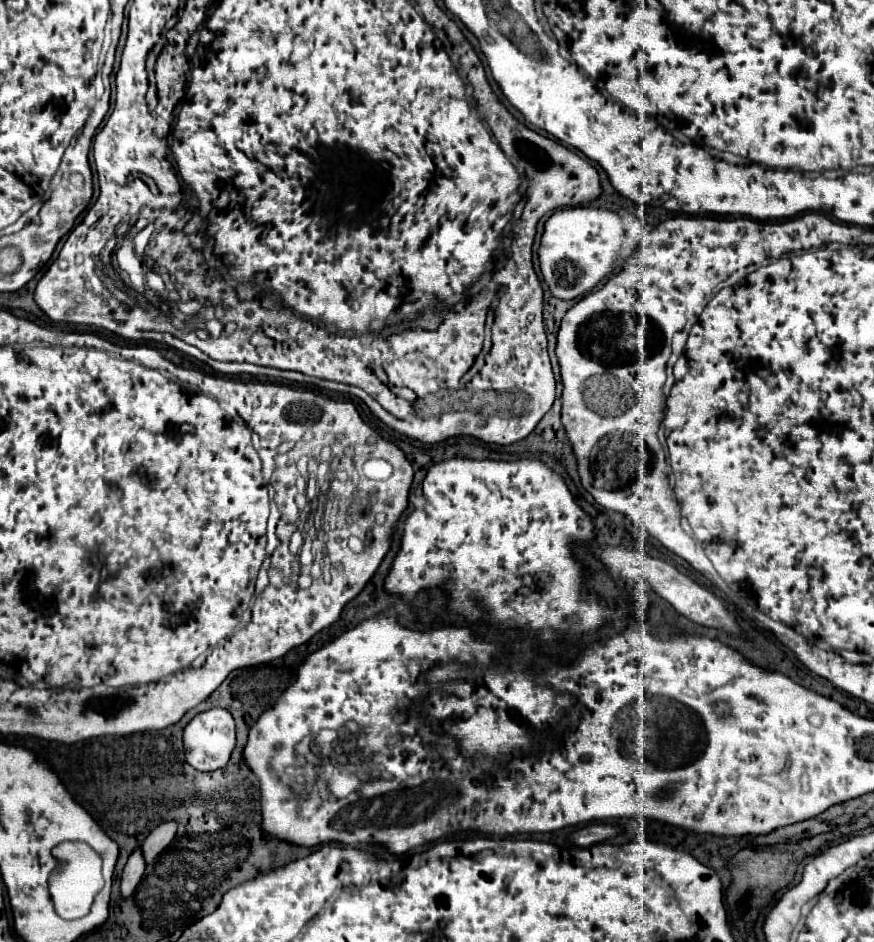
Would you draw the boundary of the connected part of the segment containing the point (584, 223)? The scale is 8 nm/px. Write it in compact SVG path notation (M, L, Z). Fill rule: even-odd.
M591 206L555 210L545 222L545 232L537 250L541 274L549 292L561 300L573 300L591 292L603 278L613 274L623 236L623 218L613 210Z

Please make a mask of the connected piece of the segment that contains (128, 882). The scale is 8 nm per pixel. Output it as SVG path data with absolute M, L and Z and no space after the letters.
M137 846L133 850L133 854L129 856L129 860L125 864L125 870L123 870L123 876L121 876L121 894L123 894L123 898L133 894L133 890L137 888L143 872L145 872L145 858L143 858L143 852L139 850L139 846Z

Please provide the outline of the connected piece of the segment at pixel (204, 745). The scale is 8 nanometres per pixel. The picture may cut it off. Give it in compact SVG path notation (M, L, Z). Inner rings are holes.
M209 708L197 714L183 730L185 760L197 770L219 770L229 762L229 756L235 748L235 722L233 716L223 708Z

